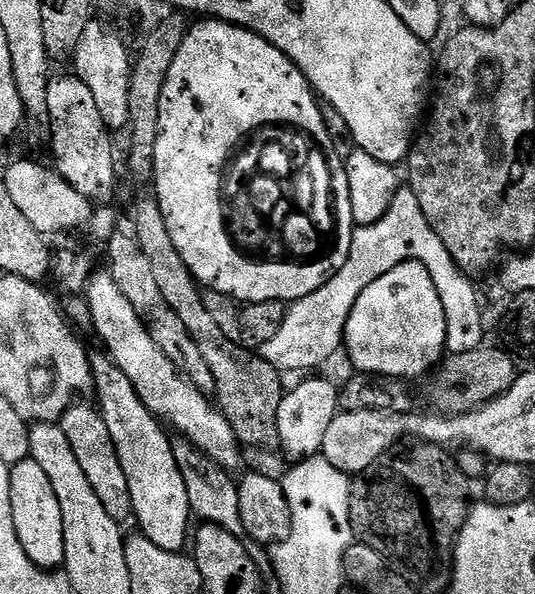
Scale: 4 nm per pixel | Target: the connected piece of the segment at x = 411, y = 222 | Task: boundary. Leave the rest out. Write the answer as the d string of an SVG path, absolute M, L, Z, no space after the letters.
M404 185L397 190L390 209L386 209L381 219L353 230L350 253L336 275L330 275L316 292L304 299L295 300L285 310L278 333L274 333L274 337L270 337L266 345L258 348L260 358L281 373L315 372L312 371L315 367L322 366L336 350L341 350L346 321L354 309L354 301L362 297L362 289L374 285L378 277L390 273L390 269L394 269L399 263L421 263L430 273L434 289L438 289L438 297L446 313L448 355L470 353L485 346L484 315L480 312L480 295L472 284L475 282L464 274L454 257L450 257L450 249L442 245L442 237L438 237L438 233L430 229L422 213L422 205L418 205L418 197L414 197L411 187Z

